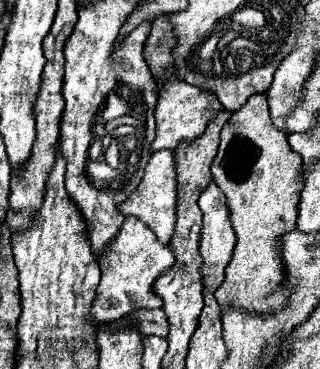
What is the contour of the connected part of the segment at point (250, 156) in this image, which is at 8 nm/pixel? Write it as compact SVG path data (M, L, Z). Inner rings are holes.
M267 94L249 96L221 130L221 144L211 164L211 174L217 186L221 186L221 192L225 192L229 220L237 234L237 246L225 280L215 292L223 310L229 302L249 312L275 312L285 304L289 292L281 286L283 266L277 256L277 238L283 232L295 230L297 204L303 188L301 166L303 160L289 148L287 134L271 122Z

